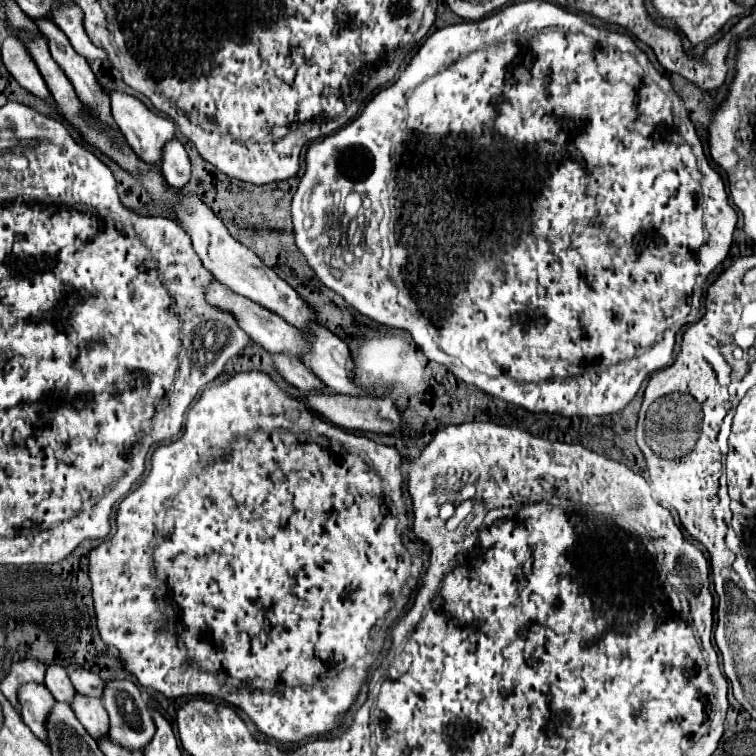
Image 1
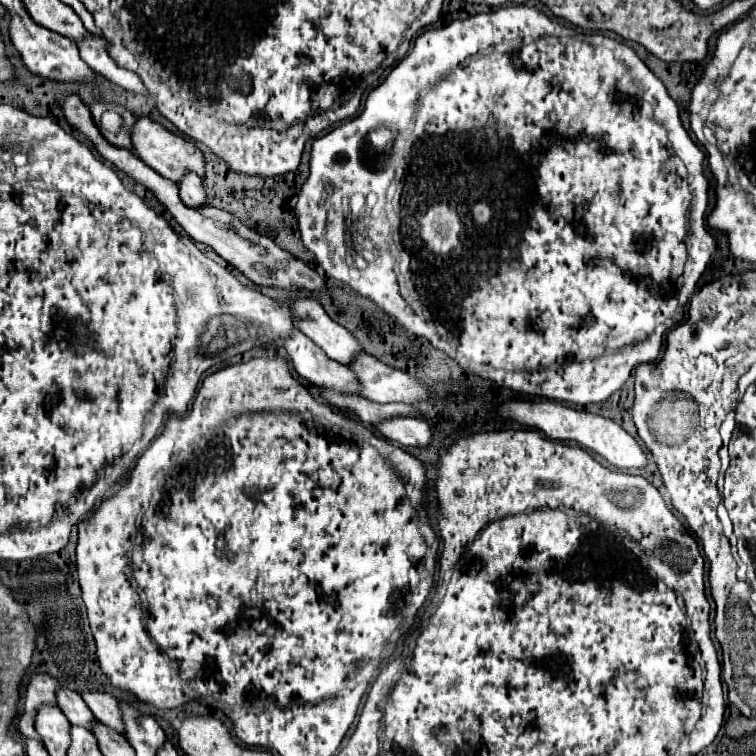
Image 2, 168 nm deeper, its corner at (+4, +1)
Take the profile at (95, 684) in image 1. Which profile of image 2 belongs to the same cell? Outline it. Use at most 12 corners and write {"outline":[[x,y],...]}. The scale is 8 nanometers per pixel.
{"outline":[[100,690],[80,692],[96,720],[124,734],[118,700]]}

